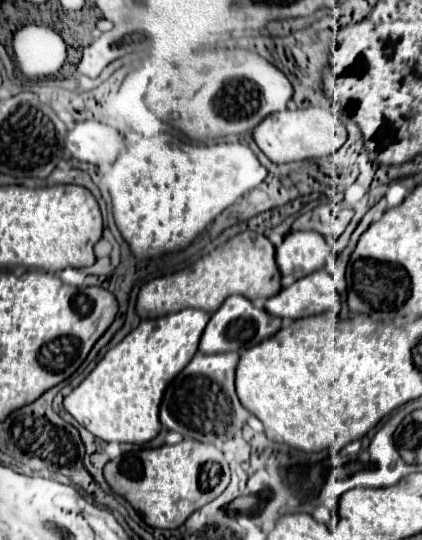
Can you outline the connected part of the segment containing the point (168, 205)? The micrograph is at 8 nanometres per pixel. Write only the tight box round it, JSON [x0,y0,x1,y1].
[104,133,268,257]

